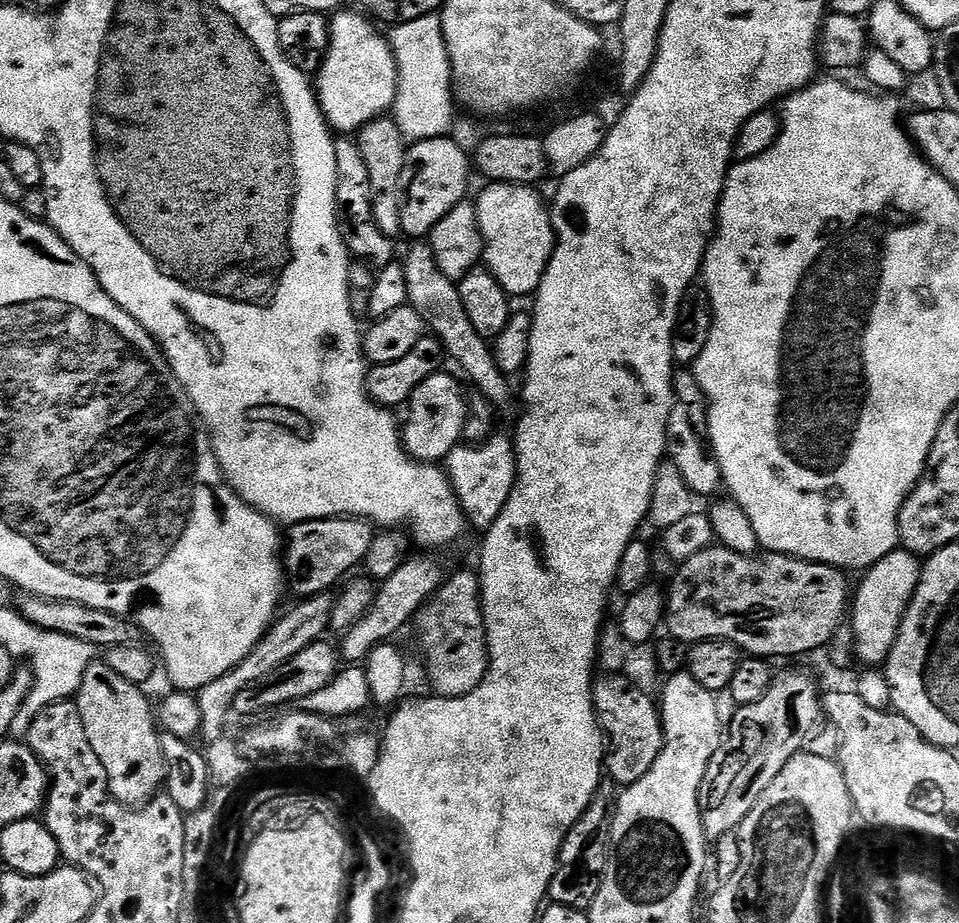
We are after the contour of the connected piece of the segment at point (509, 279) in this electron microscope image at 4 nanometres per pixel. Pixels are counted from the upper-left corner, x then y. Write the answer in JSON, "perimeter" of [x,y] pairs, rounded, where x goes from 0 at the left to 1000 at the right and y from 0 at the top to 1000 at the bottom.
{"perimeter":[[[516,197],[508,200],[509,205],[502,210],[501,213],[495,213],[494,220],[496,222],[496,231],[498,232],[498,245],[501,246],[501,252],[505,259],[505,276],[503,278],[504,285],[507,287],[510,295],[515,297],[515,301],[519,301],[519,306],[526,312],[527,316],[530,317],[531,322],[538,323],[538,321],[551,321],[554,322],[558,317],[559,313],[562,312],[567,295],[571,290],[571,285],[576,278],[576,272],[580,269],[580,251],[576,247],[576,231],[569,217],[559,209],[558,203],[550,199],[519,199]]]}

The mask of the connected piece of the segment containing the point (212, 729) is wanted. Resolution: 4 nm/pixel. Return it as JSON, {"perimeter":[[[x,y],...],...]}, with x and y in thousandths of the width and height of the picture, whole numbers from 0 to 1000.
{"perimeter":[[[337,641],[309,652],[309,655],[297,667],[295,664],[275,686],[275,690],[268,696],[265,704],[261,704],[261,709],[257,709],[257,713],[247,724],[240,725],[236,730],[231,730],[231,735],[227,735],[209,746],[206,757],[213,779],[211,797],[212,801],[215,800],[214,803],[220,804],[231,797],[235,792],[233,791],[234,775],[240,771],[244,756],[248,752],[252,752],[252,748],[257,748],[257,743],[261,743],[269,735],[282,730],[282,726],[286,726],[291,719],[302,717],[302,713],[307,713],[307,709],[311,709],[314,704],[319,704],[319,700],[339,692],[340,686],[346,678],[349,655],[350,646],[346,641]]]}

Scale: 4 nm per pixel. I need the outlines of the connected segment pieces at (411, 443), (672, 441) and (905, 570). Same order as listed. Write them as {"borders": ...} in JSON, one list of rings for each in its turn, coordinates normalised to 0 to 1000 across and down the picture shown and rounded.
{"borders":[[[[460,401],[454,407],[444,410],[440,418],[430,424],[428,443],[430,447],[425,451],[425,460],[422,458],[419,464],[419,476],[421,485],[431,498],[439,501],[461,501],[481,480],[484,471],[484,458],[488,452],[488,436],[486,425],[480,421],[480,416],[471,407],[466,407],[466,402]]],[[[709,401],[701,408],[701,421],[705,428],[705,434],[701,441],[699,449],[699,457],[694,462],[694,494],[703,505],[707,507],[711,518],[714,520],[715,527],[722,532],[722,536],[726,540],[731,537],[746,538],[747,532],[752,532],[753,517],[751,506],[747,499],[747,495],[740,492],[740,478],[738,475],[738,433],[734,429],[732,418],[726,412],[725,406],[717,401]]],[[[935,596],[924,600],[914,611],[900,621],[897,638],[892,638],[891,653],[886,659],[886,675],[891,690],[891,706],[902,715],[902,720],[918,722],[923,718],[934,694],[938,675],[943,673],[955,633],[959,629],[960,608],[951,598]]]]}

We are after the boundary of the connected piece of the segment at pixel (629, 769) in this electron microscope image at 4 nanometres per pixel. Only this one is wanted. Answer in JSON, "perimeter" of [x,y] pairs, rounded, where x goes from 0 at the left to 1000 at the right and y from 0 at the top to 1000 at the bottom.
{"perimeter":[[[630,730],[617,742],[621,779],[632,798],[632,841],[639,850],[654,852],[672,842],[682,830],[692,807],[692,785],[679,753],[670,751],[650,730]]]}

